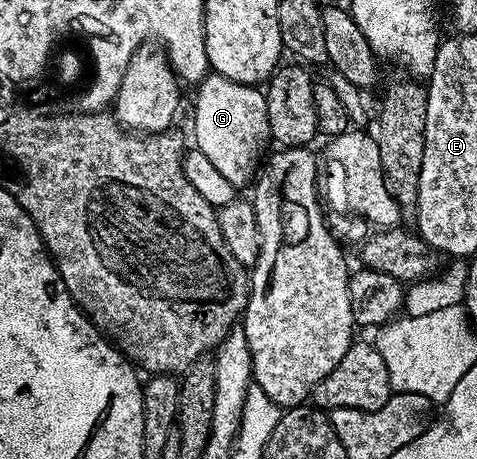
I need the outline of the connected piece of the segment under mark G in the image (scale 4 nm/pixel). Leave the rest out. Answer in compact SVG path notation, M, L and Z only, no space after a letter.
M216 72L206 75L196 87L194 101L194 143L214 164L214 169L232 187L242 189L251 184L256 173L256 159L271 142L267 94L253 84L230 81Z

